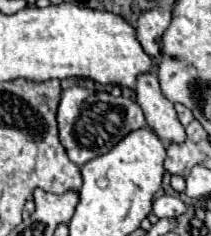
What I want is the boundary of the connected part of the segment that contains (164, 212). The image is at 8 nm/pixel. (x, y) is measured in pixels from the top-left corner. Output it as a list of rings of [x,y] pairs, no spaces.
[[[161,196],[153,202],[153,212],[157,218],[177,218],[187,210],[187,206],[183,204],[183,200],[179,196]]]

